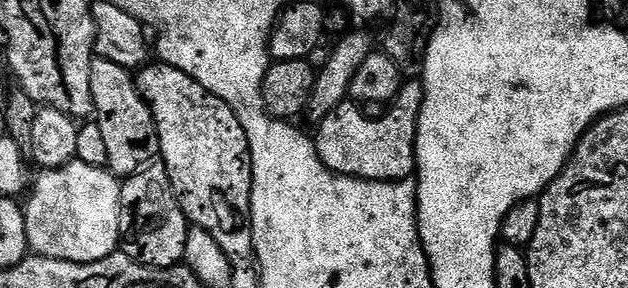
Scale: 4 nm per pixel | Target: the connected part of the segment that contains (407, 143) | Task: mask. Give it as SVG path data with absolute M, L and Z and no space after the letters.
M417 78L406 79L397 94L396 99L381 118L367 118L354 101L346 100L318 123L321 133L316 133L315 143L317 153L327 170L336 176L352 176L355 180L403 180L414 175L417 166L417 120L425 99L424 83Z

